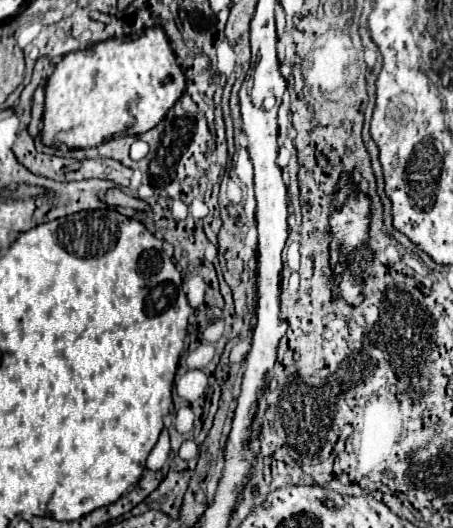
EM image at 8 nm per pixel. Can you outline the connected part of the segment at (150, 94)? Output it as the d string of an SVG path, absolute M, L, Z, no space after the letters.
M162 27L144 29L136 39L108 39L96 43L84 51L74 51L64 55L64 59L54 67L54 73L46 83L46 109L42 117L42 143L56 145L64 143L70 149L96 147L104 139L130 131L142 135L156 127L164 115L174 107L186 89L186 77L176 63L176 55L170 49L168 37Z

